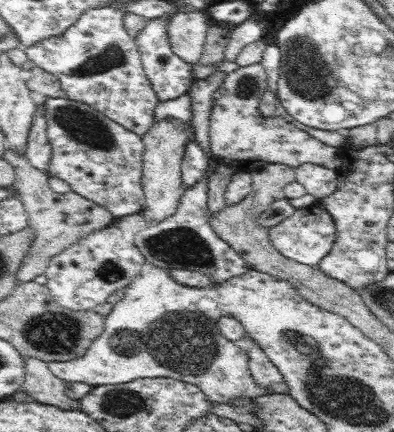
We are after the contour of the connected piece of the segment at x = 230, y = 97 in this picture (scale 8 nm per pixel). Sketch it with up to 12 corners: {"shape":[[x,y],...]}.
{"shape":[[261,63],[239,67],[209,116],[213,156],[238,172],[260,162],[336,169],[325,144],[259,102]]}

